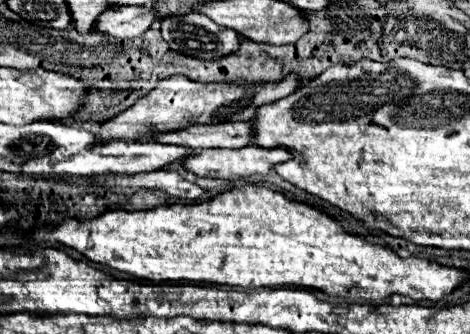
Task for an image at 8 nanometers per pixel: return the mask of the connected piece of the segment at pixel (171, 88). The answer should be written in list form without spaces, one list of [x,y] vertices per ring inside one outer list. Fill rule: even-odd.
[[[289,74],[283,82],[277,84],[251,84],[251,86],[235,86],[235,84],[203,84],[193,82],[185,76],[171,76],[161,80],[147,96],[139,98],[131,108],[121,112],[119,116],[107,120],[97,134],[93,144],[103,144],[111,140],[127,140],[127,142],[149,142],[155,132],[173,132],[187,128],[191,124],[219,124],[227,120],[253,120],[257,108],[277,102],[299,86],[297,76]]]

